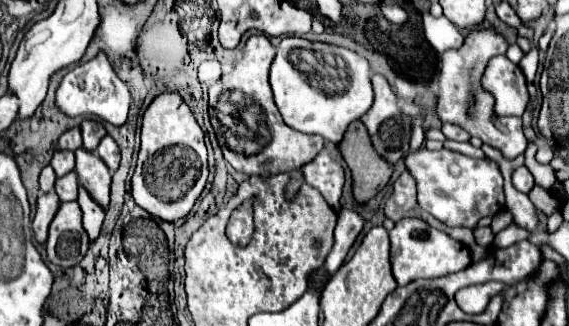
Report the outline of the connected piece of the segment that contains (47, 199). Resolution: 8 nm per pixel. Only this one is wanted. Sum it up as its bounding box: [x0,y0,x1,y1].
[33,191,61,243]

